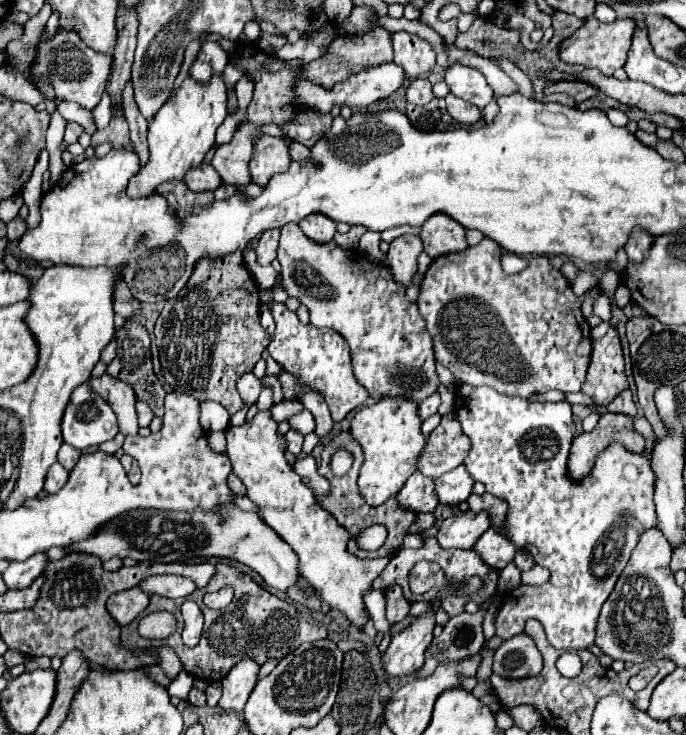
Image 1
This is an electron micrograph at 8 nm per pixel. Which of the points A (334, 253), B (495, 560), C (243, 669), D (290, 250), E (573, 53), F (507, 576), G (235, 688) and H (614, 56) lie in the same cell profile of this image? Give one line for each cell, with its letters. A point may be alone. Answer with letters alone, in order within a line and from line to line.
A D
B
C G
E H
F

